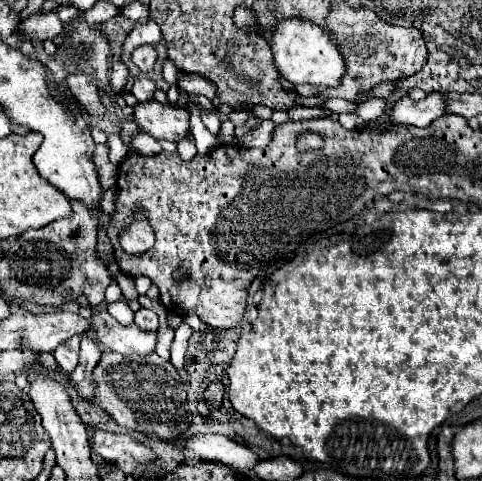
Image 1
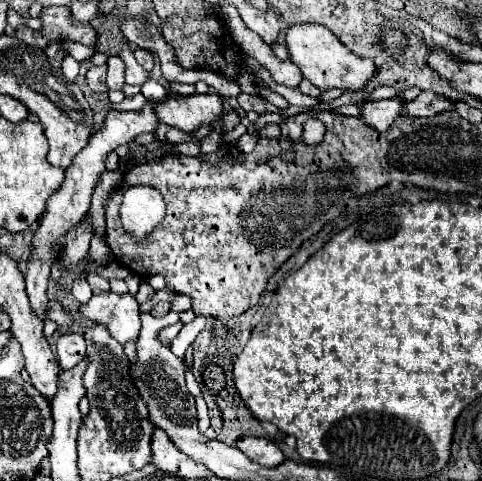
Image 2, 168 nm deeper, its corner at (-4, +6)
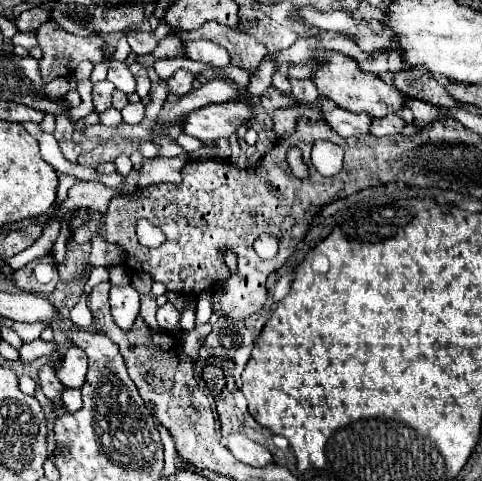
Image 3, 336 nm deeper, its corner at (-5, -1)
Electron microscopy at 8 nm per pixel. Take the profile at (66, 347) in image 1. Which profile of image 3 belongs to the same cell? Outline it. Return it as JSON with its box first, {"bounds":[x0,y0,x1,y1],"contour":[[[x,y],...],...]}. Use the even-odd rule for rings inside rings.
{"bounds":[56,345,88,387],"contour":[[[72,345],[72,347],[68,347],[66,355],[62,357],[60,369],[56,371],[56,377],[66,387],[82,387],[86,381],[86,371],[88,371],[86,353],[80,347]]]}

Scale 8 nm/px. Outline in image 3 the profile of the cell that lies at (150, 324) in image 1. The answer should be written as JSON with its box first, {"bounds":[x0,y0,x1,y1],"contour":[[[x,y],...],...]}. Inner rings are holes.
{"bounds":[158,303,180,331],"contour":[[[166,303],[162,307],[158,307],[158,325],[166,331],[176,331],[178,329],[178,321],[180,321],[180,313],[176,311],[176,307],[172,303]]]}

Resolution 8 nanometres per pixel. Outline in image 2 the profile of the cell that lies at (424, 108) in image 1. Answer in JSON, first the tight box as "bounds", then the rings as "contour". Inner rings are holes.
{"bounds":[359,98,403,132],"contour":[[[389,98],[389,100],[377,100],[377,102],[363,102],[359,106],[359,120],[369,126],[375,128],[379,132],[385,132],[395,118],[399,118],[403,100],[397,98]]]}

